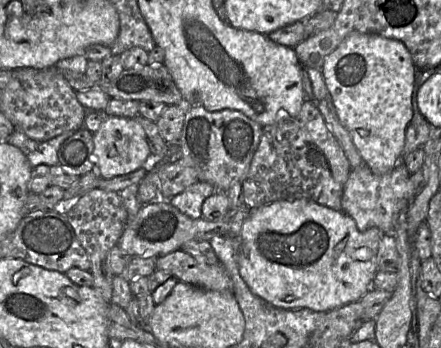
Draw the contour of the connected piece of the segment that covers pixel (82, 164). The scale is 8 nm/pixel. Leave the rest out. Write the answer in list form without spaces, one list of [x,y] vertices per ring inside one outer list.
[[[84,127],[66,139],[58,150],[58,165],[77,176],[96,171],[93,135]]]

